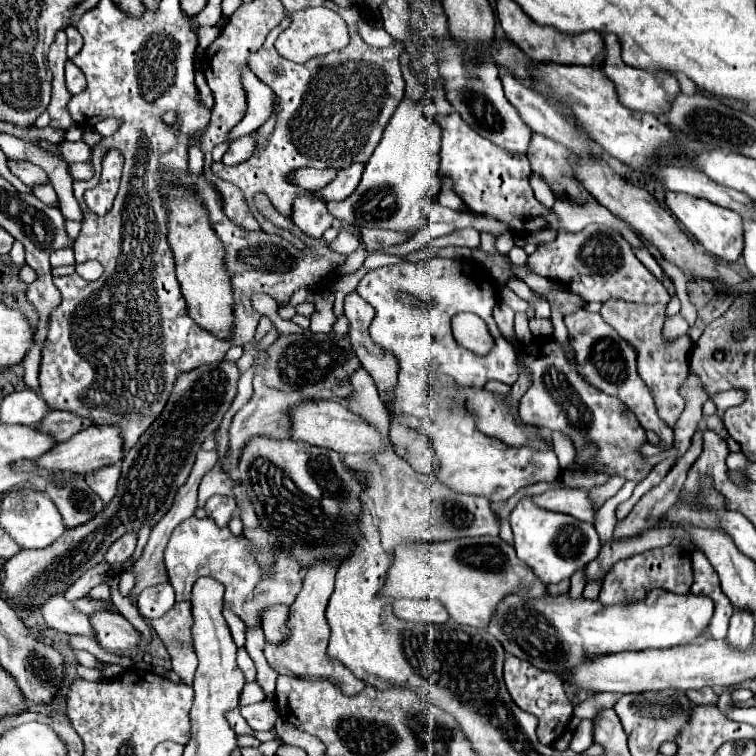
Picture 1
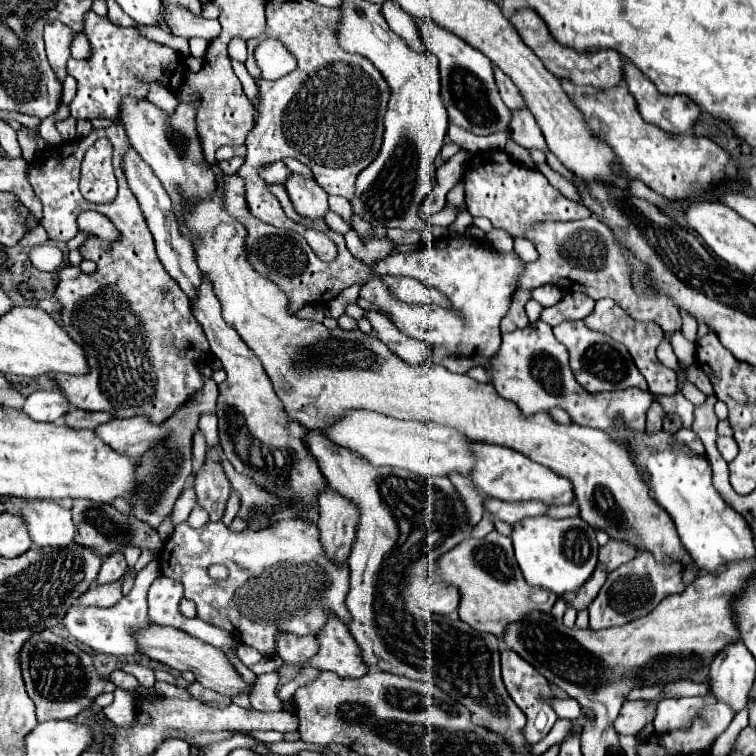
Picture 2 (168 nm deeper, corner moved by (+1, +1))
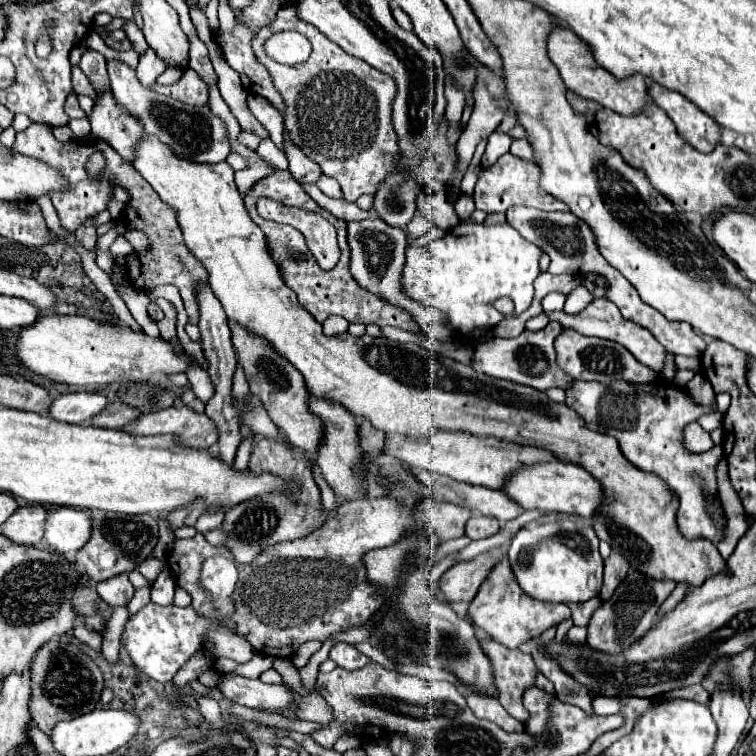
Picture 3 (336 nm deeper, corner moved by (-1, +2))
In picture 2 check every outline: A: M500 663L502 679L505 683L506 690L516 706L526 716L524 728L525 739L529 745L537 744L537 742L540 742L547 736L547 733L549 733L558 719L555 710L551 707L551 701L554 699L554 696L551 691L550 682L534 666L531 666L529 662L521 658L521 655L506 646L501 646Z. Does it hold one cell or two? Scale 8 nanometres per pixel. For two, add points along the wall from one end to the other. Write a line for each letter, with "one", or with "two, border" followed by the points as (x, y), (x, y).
A: one

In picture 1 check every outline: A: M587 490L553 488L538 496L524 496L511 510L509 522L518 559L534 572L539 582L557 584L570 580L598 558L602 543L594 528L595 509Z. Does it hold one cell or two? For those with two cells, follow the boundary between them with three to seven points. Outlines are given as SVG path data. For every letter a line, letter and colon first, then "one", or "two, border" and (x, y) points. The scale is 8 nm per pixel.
A: two, border (531, 497), (531, 500), (543, 509), (565, 512), (593, 524)

